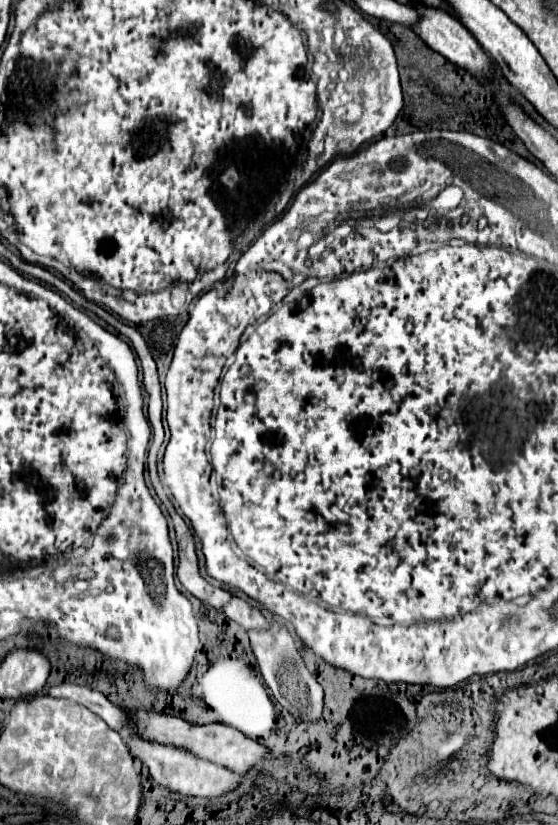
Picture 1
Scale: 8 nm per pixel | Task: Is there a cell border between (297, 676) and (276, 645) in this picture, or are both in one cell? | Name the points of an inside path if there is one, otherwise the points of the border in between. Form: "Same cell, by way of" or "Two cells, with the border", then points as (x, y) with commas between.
Same cell, by way of (287, 661)

